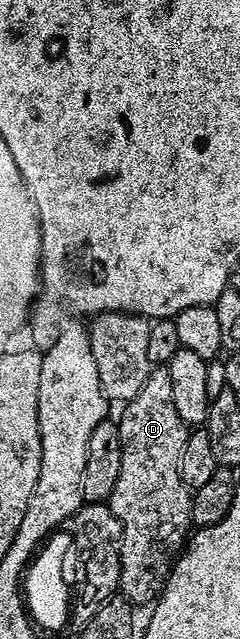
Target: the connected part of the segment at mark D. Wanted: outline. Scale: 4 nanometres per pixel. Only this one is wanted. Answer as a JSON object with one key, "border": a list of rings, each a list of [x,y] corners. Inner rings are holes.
{"border":[[[156,366],[144,379],[144,385],[138,390],[136,397],[123,405],[124,413],[118,419],[120,430],[120,469],[118,482],[114,482],[114,490],[106,503],[112,509],[113,516],[120,522],[120,586],[119,595],[133,605],[151,605],[159,597],[160,589],[177,556],[180,555],[190,536],[192,519],[192,497],[190,489],[184,485],[178,474],[178,458],[182,454],[182,446],[186,446],[190,428],[174,410],[174,402],[170,394],[170,378],[167,367]]]}

